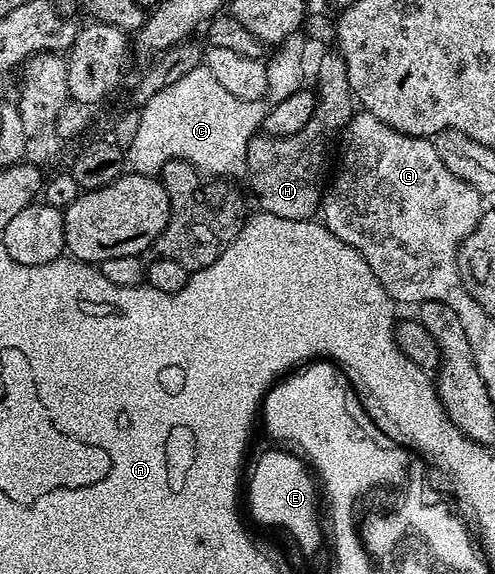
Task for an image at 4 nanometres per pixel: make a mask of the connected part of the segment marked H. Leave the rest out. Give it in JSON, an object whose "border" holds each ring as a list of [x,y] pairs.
{"border":[[[330,48],[325,51],[317,62],[315,74],[317,86],[314,85],[315,110],[307,124],[289,137],[271,137],[269,134],[259,132],[251,136],[247,146],[247,180],[260,204],[260,211],[265,214],[282,217],[287,220],[310,221],[320,209],[321,197],[327,184],[329,160],[333,144],[340,134],[348,127],[355,113],[355,99],[347,78],[346,61],[340,51]]]}

